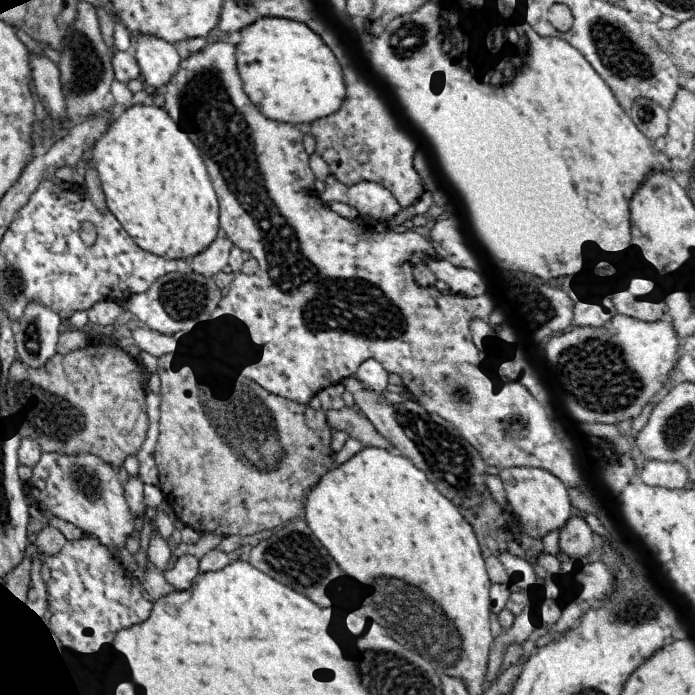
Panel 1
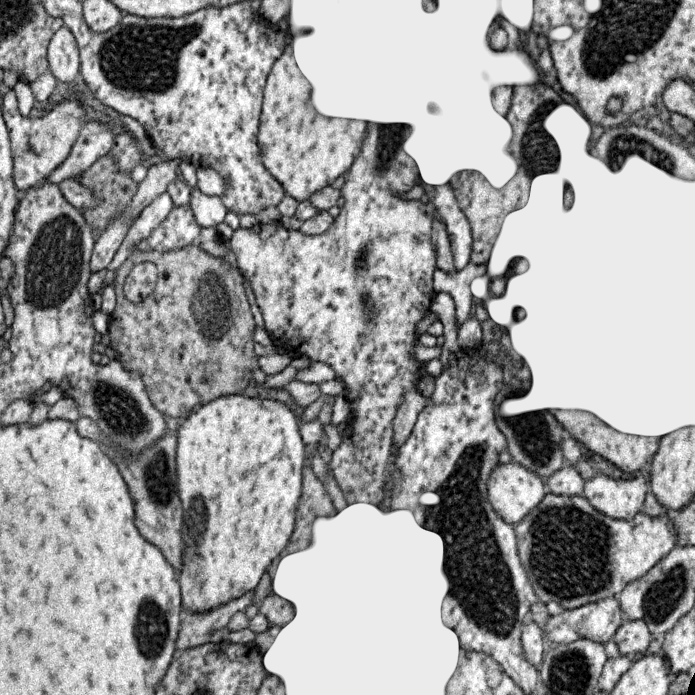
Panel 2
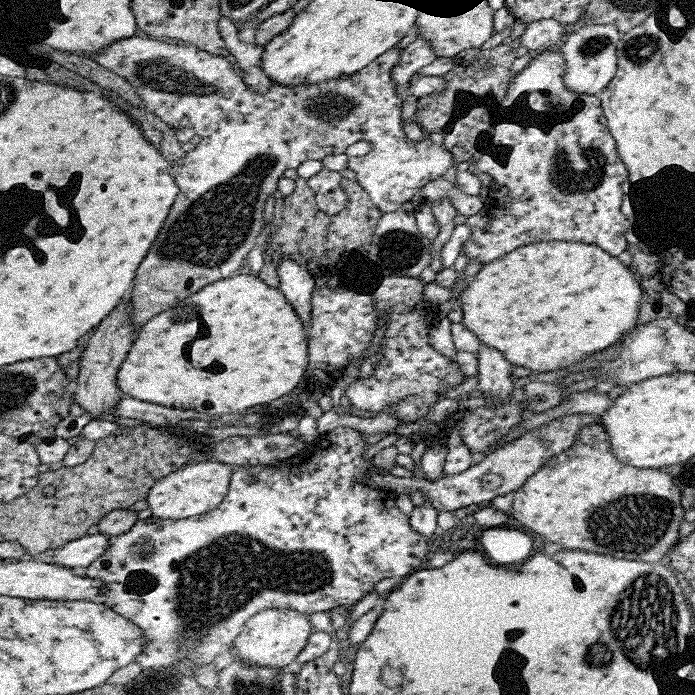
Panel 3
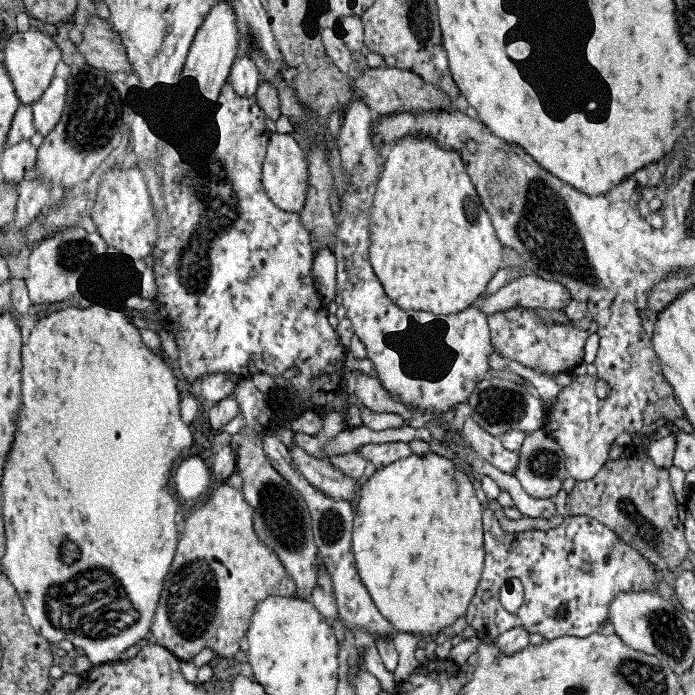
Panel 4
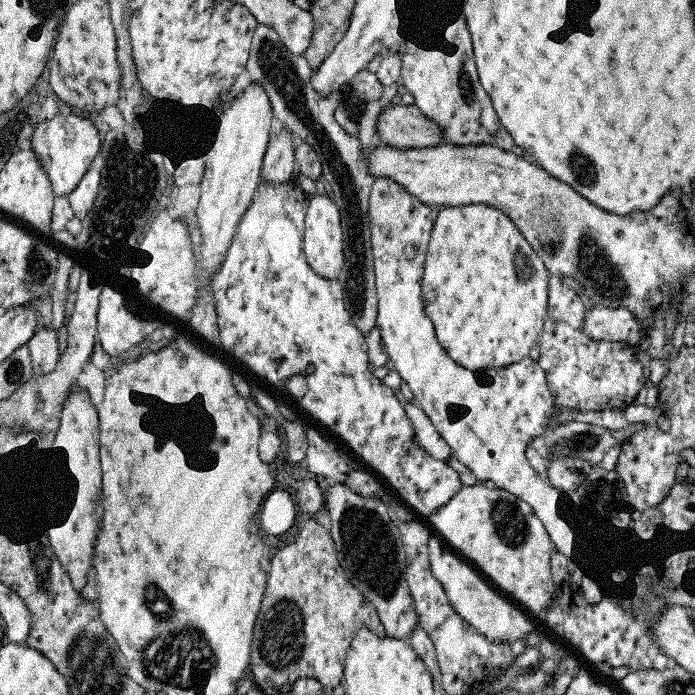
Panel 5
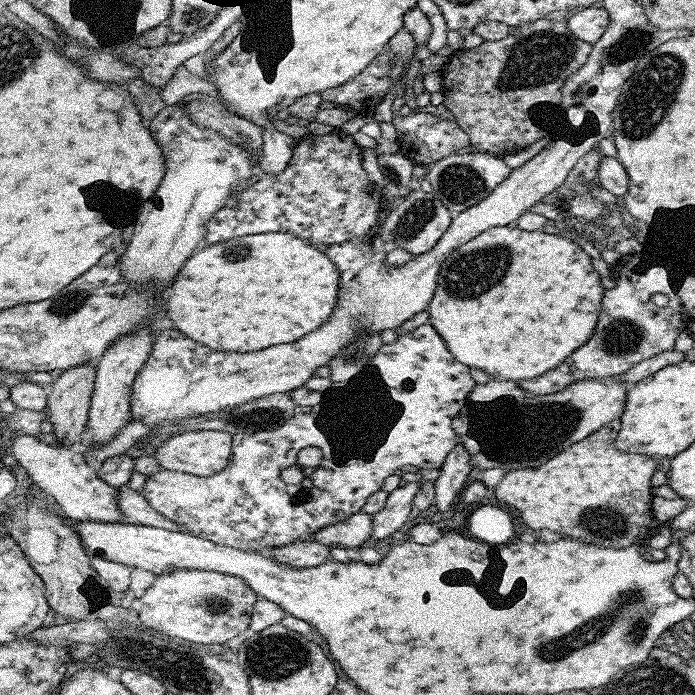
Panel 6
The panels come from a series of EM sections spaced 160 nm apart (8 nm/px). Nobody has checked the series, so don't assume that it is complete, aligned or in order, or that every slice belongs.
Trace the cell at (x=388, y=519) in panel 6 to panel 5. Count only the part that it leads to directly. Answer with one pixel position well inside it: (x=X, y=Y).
(x=326, y=463)

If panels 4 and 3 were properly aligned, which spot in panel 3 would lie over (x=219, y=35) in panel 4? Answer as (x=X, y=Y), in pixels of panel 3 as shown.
(x=70, y=583)

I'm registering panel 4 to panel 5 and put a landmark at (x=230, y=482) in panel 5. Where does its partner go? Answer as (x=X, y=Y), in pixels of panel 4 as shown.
(x=147, y=446)

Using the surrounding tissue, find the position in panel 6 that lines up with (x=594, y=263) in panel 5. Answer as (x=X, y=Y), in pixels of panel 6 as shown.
(x=220, y=185)

